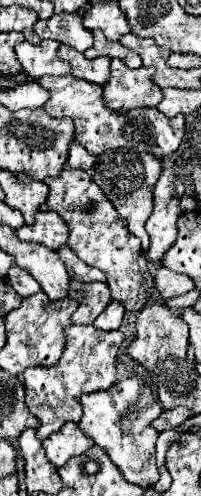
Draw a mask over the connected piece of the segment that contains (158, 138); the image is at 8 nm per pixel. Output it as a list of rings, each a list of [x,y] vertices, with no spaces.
[[[45,75],[37,79],[37,83],[51,93],[51,99],[45,103],[45,111],[51,117],[71,117],[75,121],[73,141],[83,145],[93,155],[101,155],[107,149],[137,149],[153,153],[157,157],[165,157],[169,153],[175,153],[183,141],[185,135],[183,115],[169,119],[159,109],[153,107],[133,109],[129,113],[111,111],[103,105],[101,85],[77,79],[73,75],[63,75],[63,77]]]

